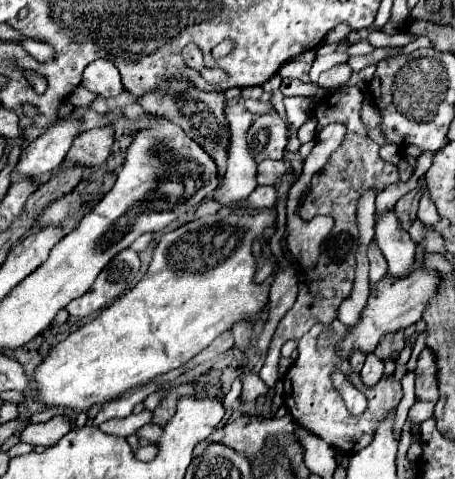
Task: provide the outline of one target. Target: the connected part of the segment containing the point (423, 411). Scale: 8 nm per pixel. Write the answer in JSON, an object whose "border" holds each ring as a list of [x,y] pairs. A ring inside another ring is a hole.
{"border":[[[416,401],[414,407],[410,409],[408,419],[412,423],[424,423],[424,421],[428,421],[433,415],[434,403],[430,403],[430,401]]]}

